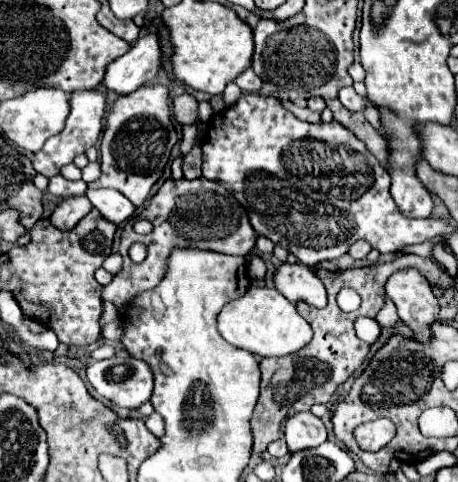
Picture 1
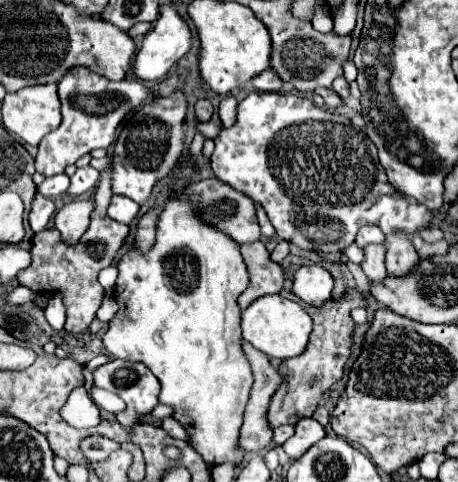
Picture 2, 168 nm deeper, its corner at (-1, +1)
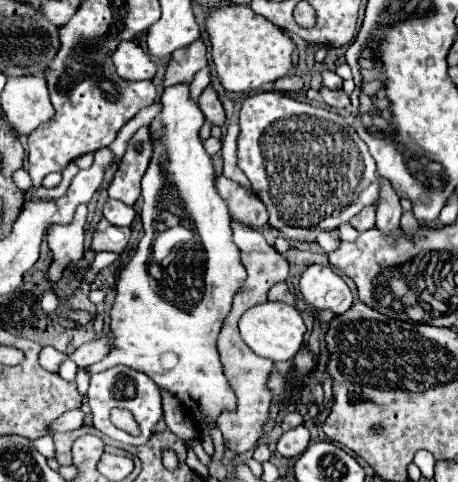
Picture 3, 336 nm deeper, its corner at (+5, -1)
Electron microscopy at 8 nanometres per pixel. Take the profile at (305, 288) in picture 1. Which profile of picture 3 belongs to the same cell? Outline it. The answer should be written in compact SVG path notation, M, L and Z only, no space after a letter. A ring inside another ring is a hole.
M308 266L300 278L300 292L308 304L342 314L352 306L348 284L330 266Z

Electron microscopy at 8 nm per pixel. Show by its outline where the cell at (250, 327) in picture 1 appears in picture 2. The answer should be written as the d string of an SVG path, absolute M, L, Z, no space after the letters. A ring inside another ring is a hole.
M272 294L254 300L248 308L242 310L240 328L242 328L242 338L250 342L254 348L258 348L260 352L264 352L268 358L286 360L306 350L308 336L312 330L312 318L304 312L300 304L282 298L280 294Z

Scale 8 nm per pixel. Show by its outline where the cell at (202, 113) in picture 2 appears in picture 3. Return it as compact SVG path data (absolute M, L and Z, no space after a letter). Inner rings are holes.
M208 86L208 88L202 92L202 96L200 96L200 100L198 100L198 106L200 106L200 110L204 112L204 116L206 116L208 122L212 122L212 124L216 124L216 126L224 126L224 122L226 122L226 112L224 112L222 102L218 100L218 92L216 92L212 86Z

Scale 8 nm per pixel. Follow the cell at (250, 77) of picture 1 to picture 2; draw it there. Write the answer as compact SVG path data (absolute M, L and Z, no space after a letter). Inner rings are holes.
M266 70L264 74L258 74L256 78L250 80L250 84L252 84L252 88L262 90L262 92L278 92L282 88L282 80L272 70Z

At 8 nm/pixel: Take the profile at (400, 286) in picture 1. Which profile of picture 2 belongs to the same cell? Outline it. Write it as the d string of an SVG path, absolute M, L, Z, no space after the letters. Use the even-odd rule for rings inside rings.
M390 234L386 236L386 270L390 276L404 276L416 270L416 262L420 262L410 238L406 234Z

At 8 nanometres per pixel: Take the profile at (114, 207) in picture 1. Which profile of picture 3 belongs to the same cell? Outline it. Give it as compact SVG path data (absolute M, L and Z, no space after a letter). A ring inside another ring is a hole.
M108 198L104 204L104 218L114 226L130 226L134 216L136 216L134 208L130 208L118 200Z

